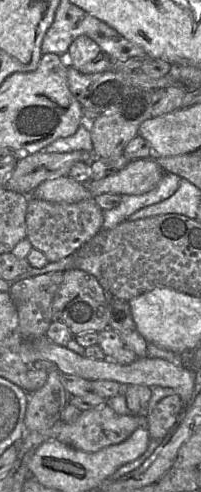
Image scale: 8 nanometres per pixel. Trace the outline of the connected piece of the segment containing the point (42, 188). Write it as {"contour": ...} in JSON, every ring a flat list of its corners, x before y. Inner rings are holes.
{"contour":[[70,176,45,180,40,183,30,197,48,202,76,203,92,198,85,185]]}

